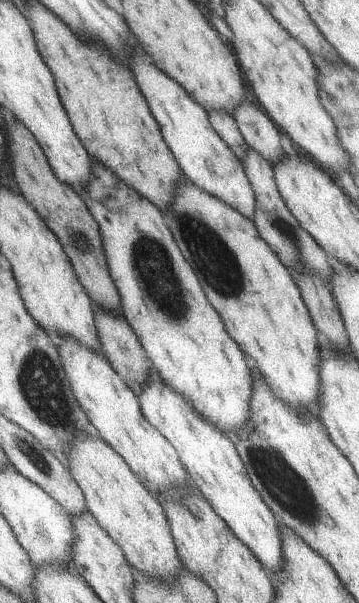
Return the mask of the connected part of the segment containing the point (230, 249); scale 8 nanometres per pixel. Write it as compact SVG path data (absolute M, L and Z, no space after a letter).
M183 176L176 186L172 203L162 213L167 228L181 248L181 254L196 272L208 301L218 312L229 336L237 341L239 348L246 354L253 372L259 371L280 399L288 401L298 411L305 409L318 417L320 338L290 270L259 236L252 219L239 214L216 196L202 191Z

